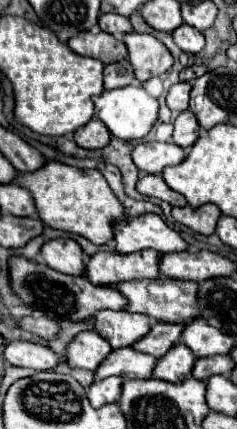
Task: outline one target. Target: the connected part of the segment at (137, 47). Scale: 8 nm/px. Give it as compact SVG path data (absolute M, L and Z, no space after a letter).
M130 32L124 36L124 44L128 46L128 56L140 82L146 82L152 76L160 76L172 68L170 50L154 36Z

